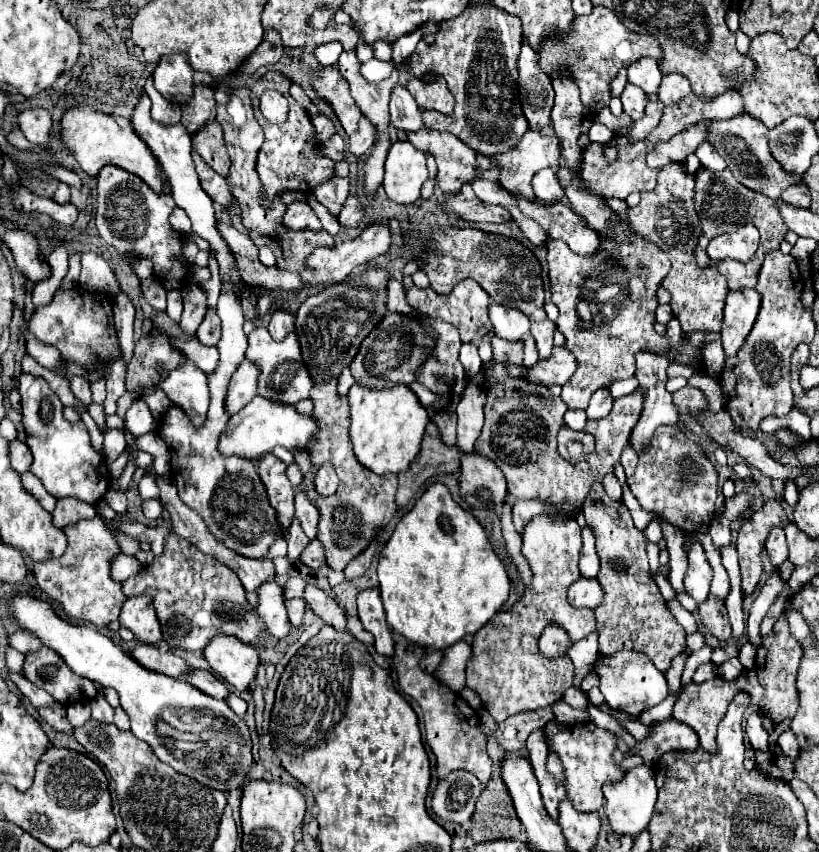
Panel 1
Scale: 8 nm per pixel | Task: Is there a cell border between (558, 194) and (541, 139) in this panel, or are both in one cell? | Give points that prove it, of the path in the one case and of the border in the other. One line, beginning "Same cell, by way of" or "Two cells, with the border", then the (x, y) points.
Two cells, with the border (535, 200), (532, 188), (532, 178), (536, 175), (536, 172), (539, 172), (540, 170), (546, 168), (551, 168), (553, 171), (557, 171)

